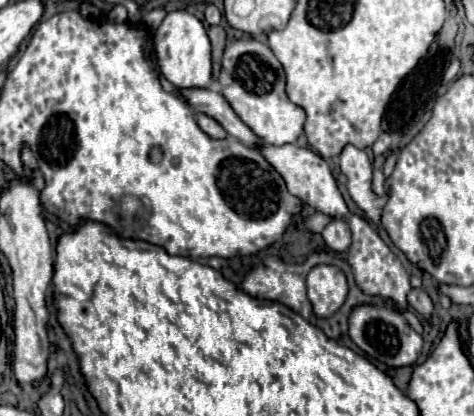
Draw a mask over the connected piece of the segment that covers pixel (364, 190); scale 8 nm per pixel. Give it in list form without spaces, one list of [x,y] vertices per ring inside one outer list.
[[[346,146],[340,156],[340,170],[348,178],[346,188],[350,198],[366,214],[366,218],[380,228],[386,196],[378,196],[372,190],[372,162],[368,160],[366,152]]]

